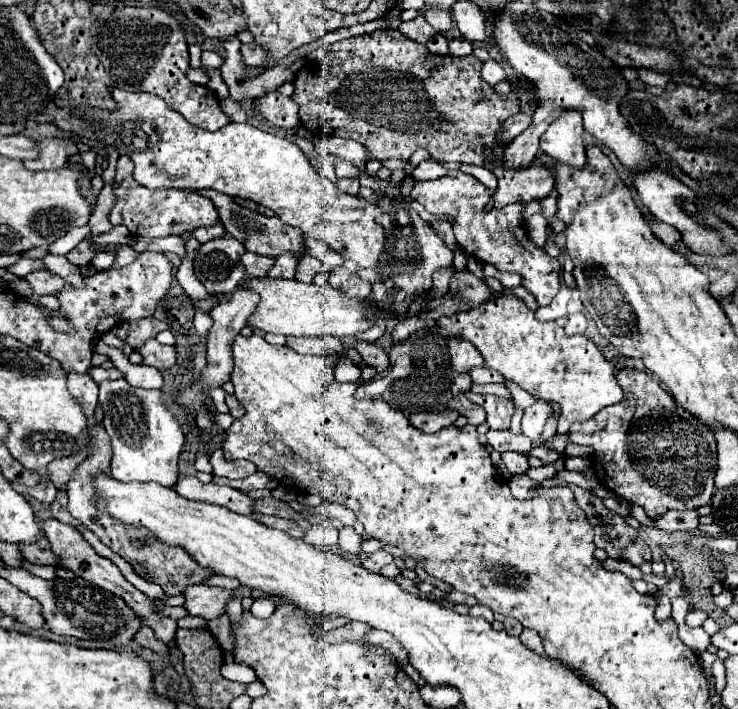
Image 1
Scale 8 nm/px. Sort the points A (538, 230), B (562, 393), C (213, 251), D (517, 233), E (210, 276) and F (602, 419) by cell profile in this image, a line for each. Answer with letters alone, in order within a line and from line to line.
A
B
C E
D
F

